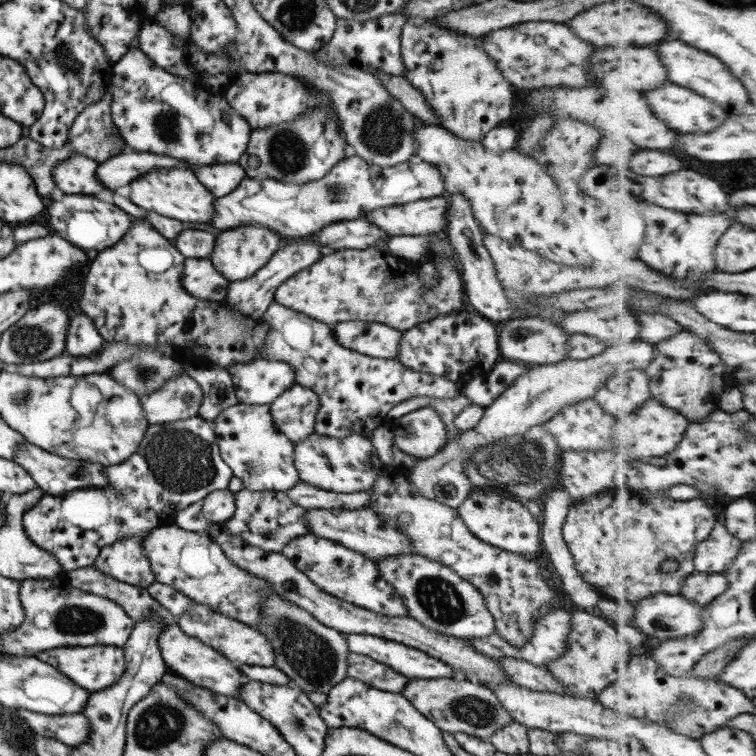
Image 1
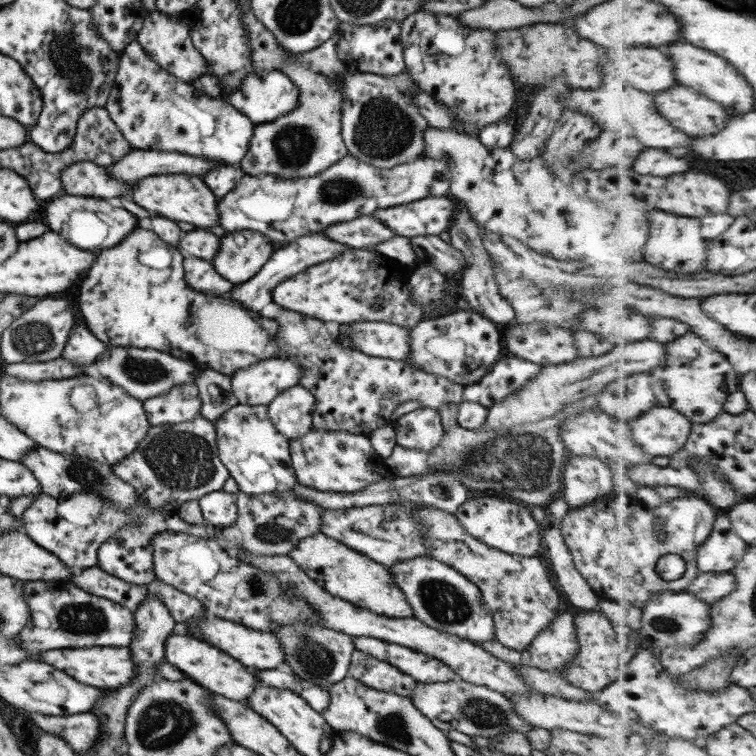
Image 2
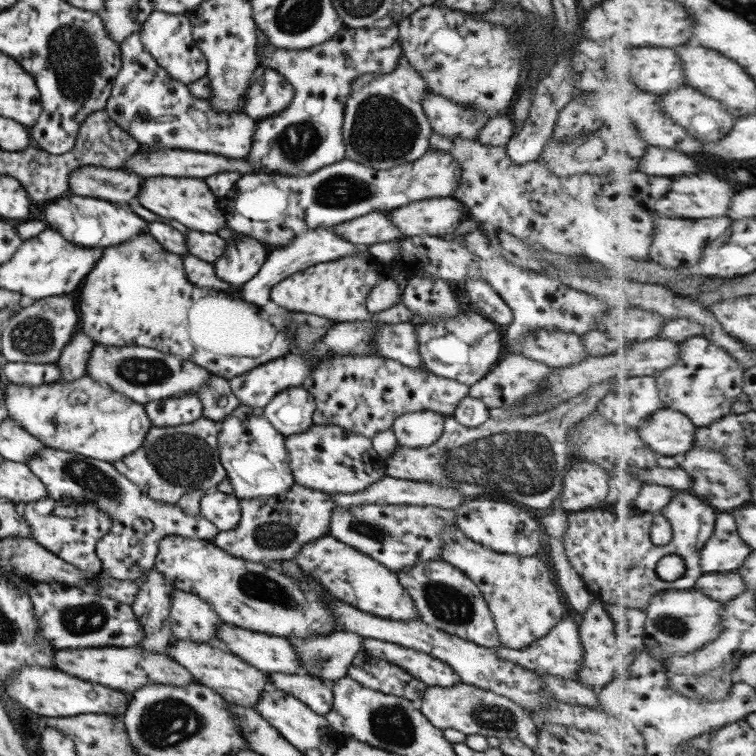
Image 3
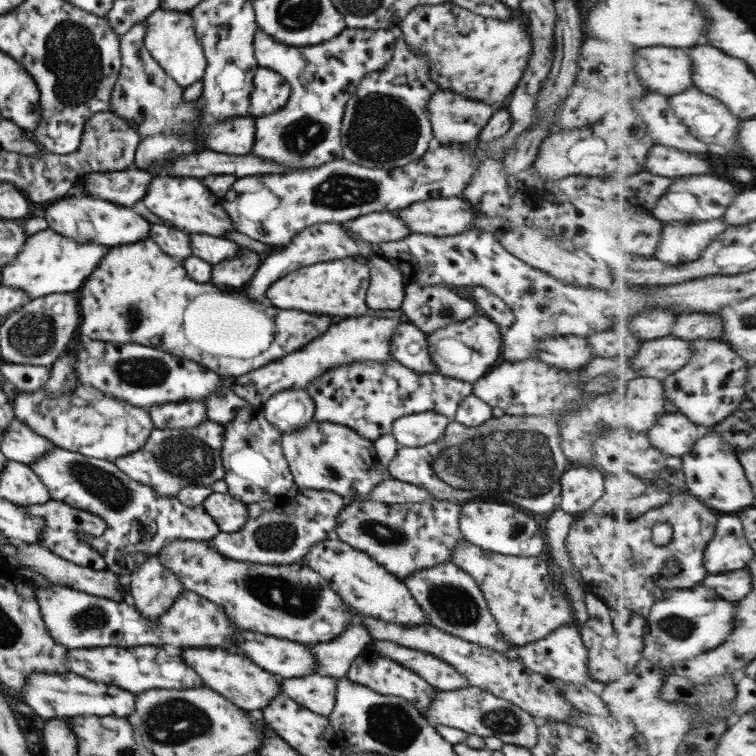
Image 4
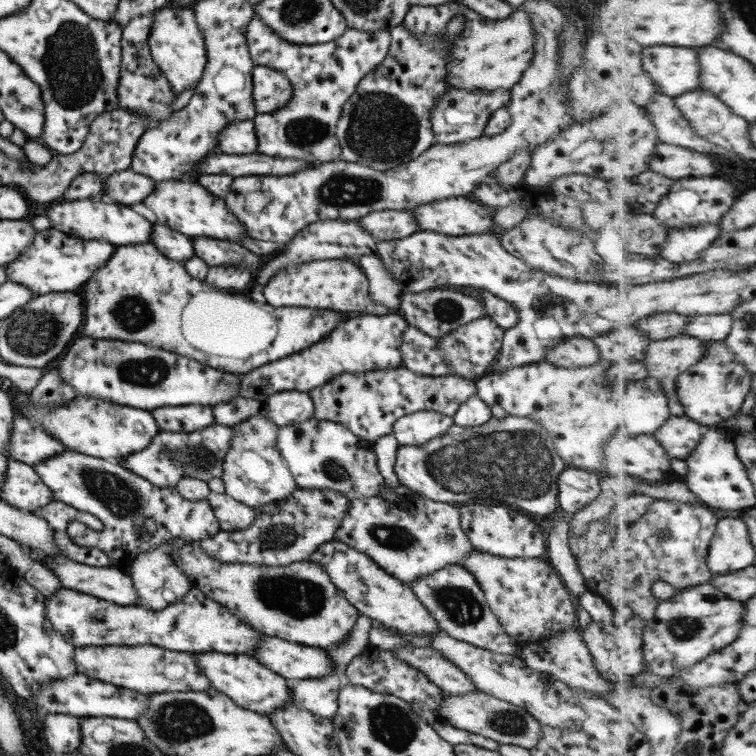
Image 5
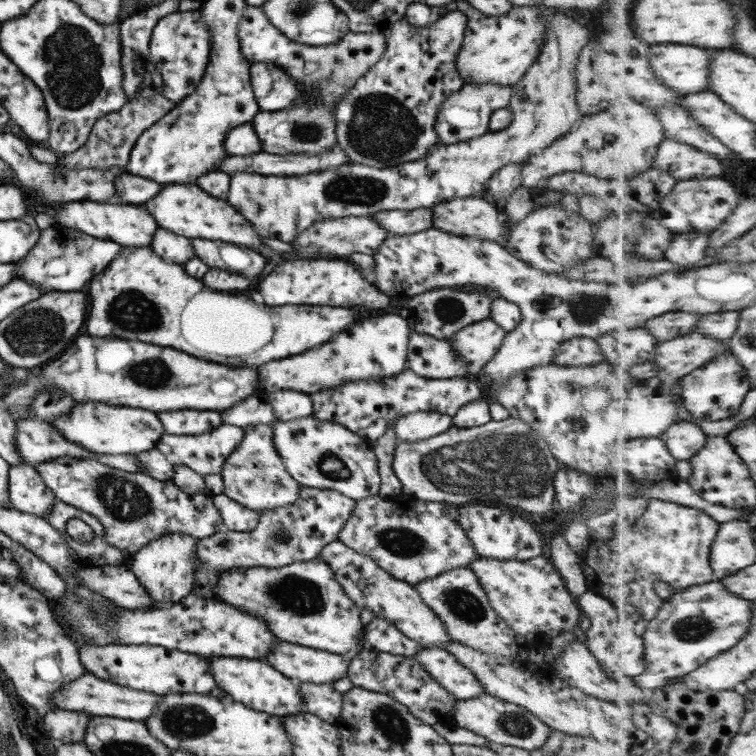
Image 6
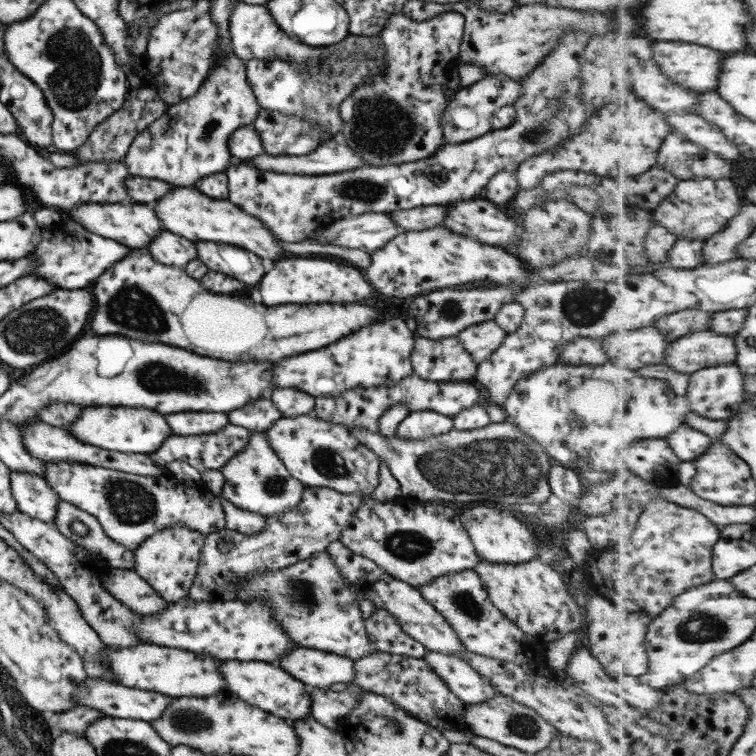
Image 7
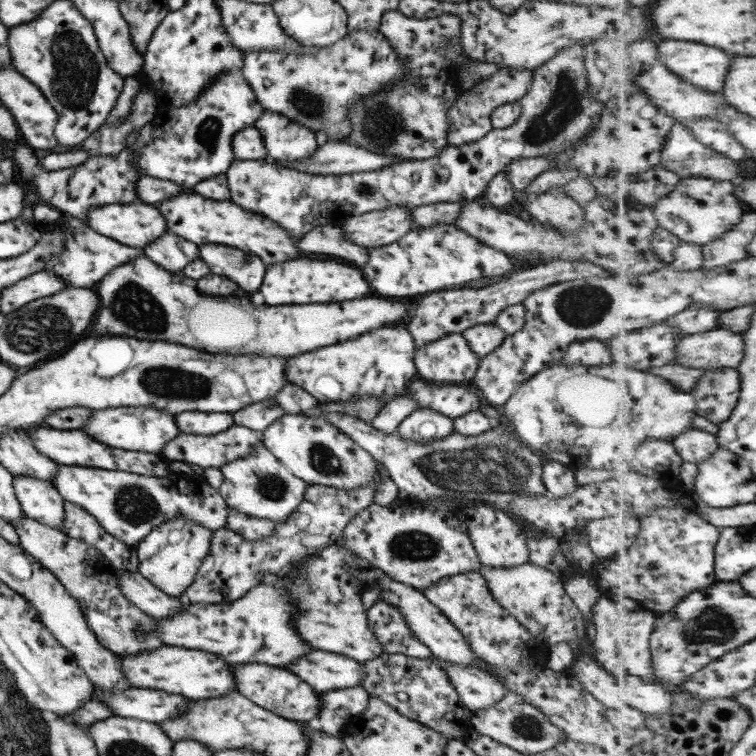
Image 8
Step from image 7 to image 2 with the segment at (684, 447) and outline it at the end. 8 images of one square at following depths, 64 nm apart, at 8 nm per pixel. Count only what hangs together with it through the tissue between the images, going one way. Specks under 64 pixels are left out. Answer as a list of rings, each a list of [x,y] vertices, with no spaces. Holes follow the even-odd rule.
[[[655,406],[641,414],[632,426],[633,439],[652,457],[671,457],[687,444],[692,422],[681,411]]]

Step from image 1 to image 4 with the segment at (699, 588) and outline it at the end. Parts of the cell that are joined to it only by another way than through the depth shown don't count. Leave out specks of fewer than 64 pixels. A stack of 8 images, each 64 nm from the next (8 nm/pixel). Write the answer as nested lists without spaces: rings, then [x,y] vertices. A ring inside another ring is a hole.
[[[745,567],[728,573],[710,574],[700,584],[715,589],[723,599],[737,602],[744,600],[753,590],[753,575]]]

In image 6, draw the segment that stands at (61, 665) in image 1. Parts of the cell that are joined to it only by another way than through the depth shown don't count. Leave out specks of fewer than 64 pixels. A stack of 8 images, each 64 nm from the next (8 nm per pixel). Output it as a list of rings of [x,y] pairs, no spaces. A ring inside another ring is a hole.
[[[113,643],[79,646],[77,653],[85,672],[133,690],[149,691],[158,695],[207,694],[216,688],[215,679],[207,667],[207,657],[197,654],[169,650],[162,646]]]

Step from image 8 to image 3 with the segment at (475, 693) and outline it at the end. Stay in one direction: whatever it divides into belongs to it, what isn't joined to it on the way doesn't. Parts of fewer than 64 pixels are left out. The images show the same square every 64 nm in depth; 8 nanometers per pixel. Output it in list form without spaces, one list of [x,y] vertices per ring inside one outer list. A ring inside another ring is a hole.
[[[363,638],[361,649],[374,657],[385,659],[387,662],[401,667],[405,672],[428,686],[449,688],[460,682],[459,676],[453,672],[450,666],[429,654],[412,648],[403,648],[392,642]]]

